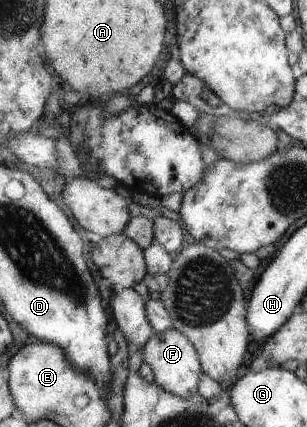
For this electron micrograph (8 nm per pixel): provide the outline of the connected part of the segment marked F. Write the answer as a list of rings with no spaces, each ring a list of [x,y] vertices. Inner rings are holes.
[[[179,329],[159,332],[151,338],[144,348],[144,362],[151,366],[155,374],[155,383],[162,389],[185,398],[198,393],[201,374],[205,373],[204,366],[192,339]]]

